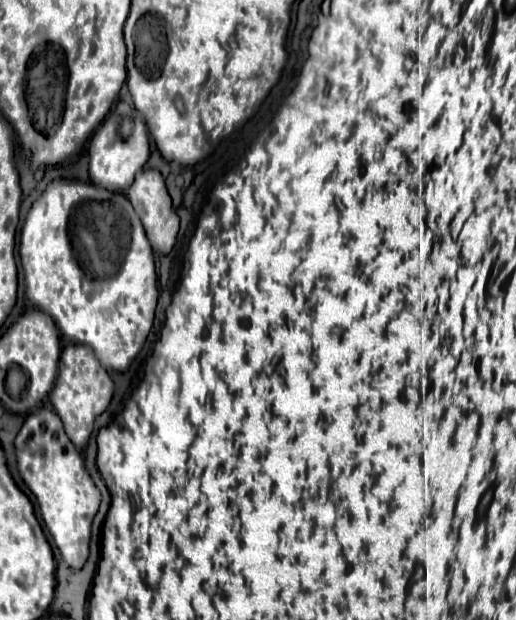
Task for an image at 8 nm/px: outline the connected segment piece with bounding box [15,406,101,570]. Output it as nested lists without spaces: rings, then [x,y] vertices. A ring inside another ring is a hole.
[[[41,406],[27,416],[15,438],[15,458],[17,472],[27,488],[35,494],[41,518],[51,532],[63,560],[71,570],[81,570],[89,556],[91,524],[99,510],[101,494],[87,474],[79,450],[67,438],[61,418],[49,406]]]

